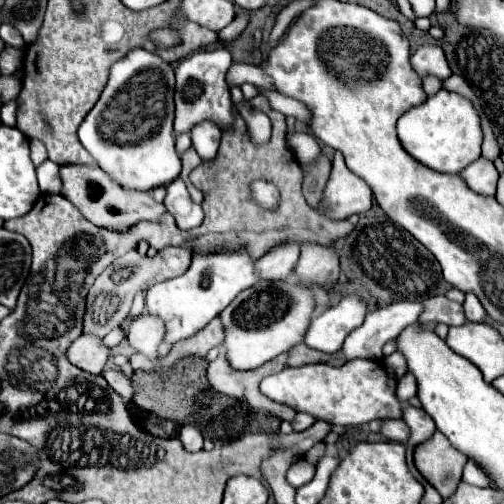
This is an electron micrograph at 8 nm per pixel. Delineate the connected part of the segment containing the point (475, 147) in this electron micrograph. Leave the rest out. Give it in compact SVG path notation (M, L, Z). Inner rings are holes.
M445 89L407 111L397 123L397 135L409 155L439 173L461 173L467 165L481 157L483 129L479 111L467 97Z

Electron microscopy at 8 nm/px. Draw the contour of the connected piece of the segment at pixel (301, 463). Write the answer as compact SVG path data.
M299 459L295 461L289 471L287 471L287 481L293 485L293 487L301 487L303 483L309 483L315 475L315 465L305 461L305 459Z

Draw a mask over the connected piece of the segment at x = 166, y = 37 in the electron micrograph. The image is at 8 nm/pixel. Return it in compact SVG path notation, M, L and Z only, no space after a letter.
M159 29L159 31L153 31L151 39L153 39L157 45L171 47L171 45L175 45L175 43L177 43L179 35L177 35L175 31L171 31L171 29Z

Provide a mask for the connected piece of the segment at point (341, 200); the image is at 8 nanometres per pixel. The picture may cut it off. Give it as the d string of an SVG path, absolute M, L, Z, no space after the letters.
M337 151L331 177L325 185L317 211L329 215L331 219L347 219L353 213L369 211L373 207L373 201L375 199L371 187L347 169L343 155Z

